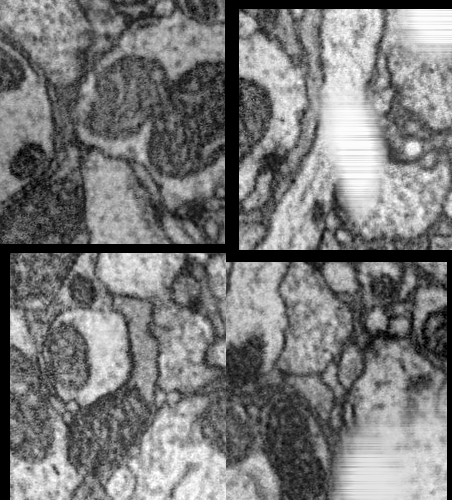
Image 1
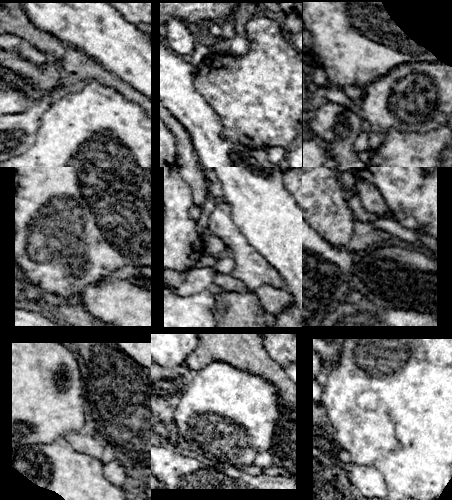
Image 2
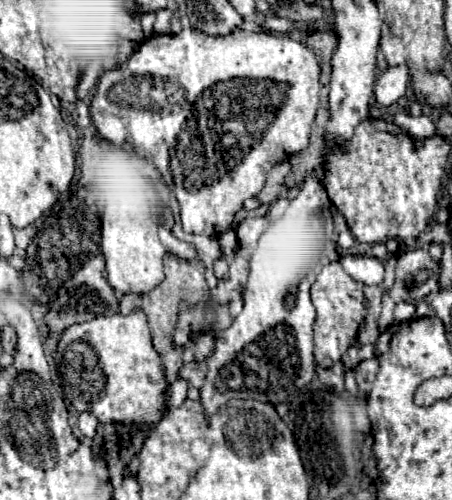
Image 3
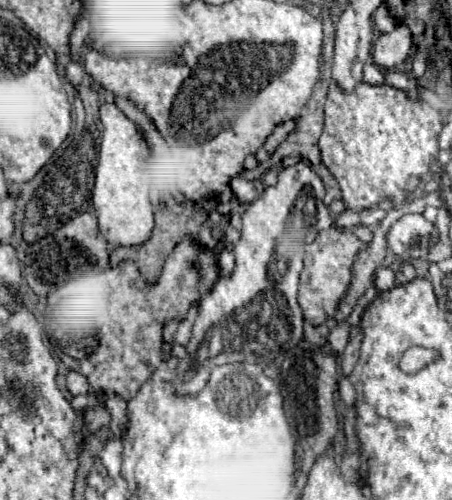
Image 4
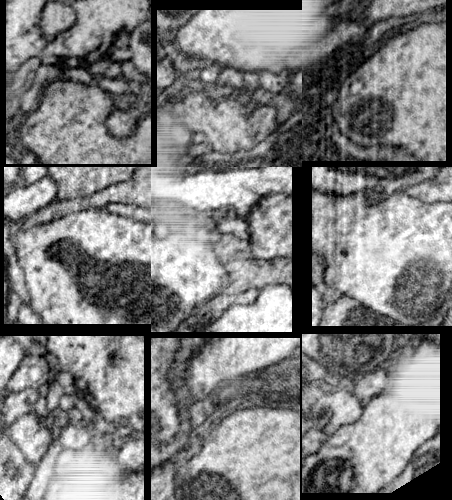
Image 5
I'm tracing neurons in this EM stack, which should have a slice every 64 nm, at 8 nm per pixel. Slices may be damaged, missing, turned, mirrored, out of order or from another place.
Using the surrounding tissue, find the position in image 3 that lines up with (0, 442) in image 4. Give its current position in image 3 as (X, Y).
(15, 489)

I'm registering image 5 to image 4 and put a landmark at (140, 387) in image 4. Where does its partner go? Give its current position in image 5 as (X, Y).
(432, 202)

